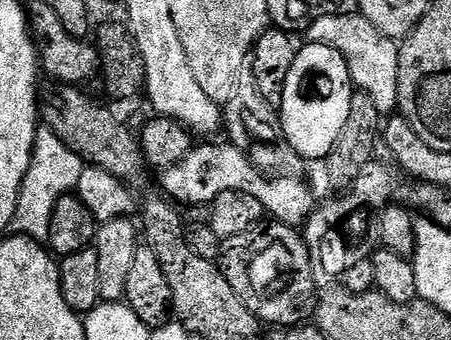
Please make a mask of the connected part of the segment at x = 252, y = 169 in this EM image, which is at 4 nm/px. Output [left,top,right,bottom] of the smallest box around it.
[160,143,313,226]

